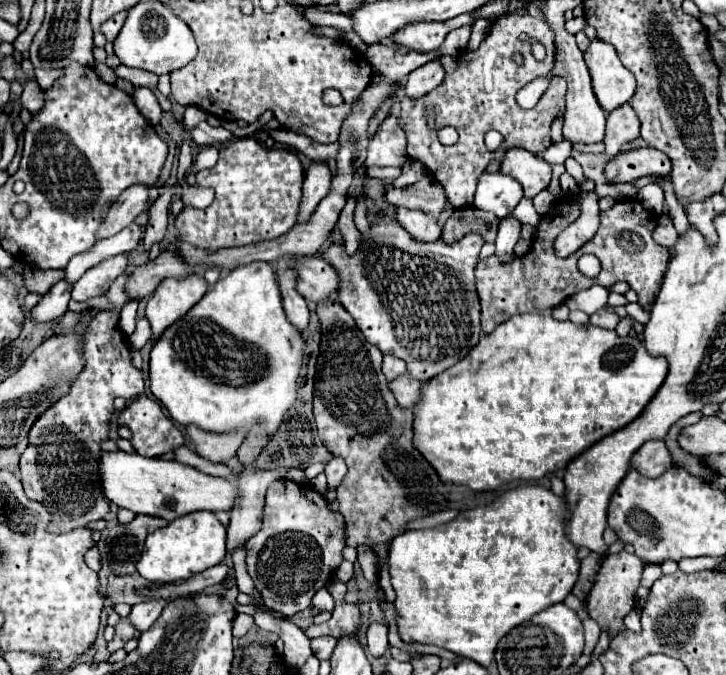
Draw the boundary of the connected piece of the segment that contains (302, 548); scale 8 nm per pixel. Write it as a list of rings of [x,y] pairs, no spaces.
[[[278,479],[270,485],[264,503],[262,529],[246,543],[246,563],[248,573],[254,581],[254,587],[260,591],[264,605],[282,613],[284,617],[292,617],[312,605],[312,597],[318,589],[332,579],[332,573],[342,563],[342,549],[346,545],[346,525],[344,517],[338,511],[332,511],[318,491],[314,491],[308,483],[292,483],[288,479]]]

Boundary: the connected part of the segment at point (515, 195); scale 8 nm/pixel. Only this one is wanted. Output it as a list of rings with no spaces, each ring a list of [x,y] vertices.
[[[482,173],[474,197],[474,207],[492,211],[496,217],[504,219],[524,197],[522,187],[508,175],[502,173]]]

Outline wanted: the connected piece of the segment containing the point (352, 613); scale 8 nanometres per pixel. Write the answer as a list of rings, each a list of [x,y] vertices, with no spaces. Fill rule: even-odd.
[[[344,599],[336,601],[332,611],[332,619],[322,625],[310,625],[304,633],[314,639],[320,635],[332,635],[336,639],[342,637],[358,637],[360,631],[360,609],[358,605],[348,605]]]

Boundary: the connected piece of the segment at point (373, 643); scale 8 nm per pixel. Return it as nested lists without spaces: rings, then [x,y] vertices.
[[[382,621],[370,623],[366,639],[368,639],[368,643],[366,643],[368,653],[372,657],[382,657],[384,651],[388,649],[388,627],[386,627],[386,623],[382,623]]]

